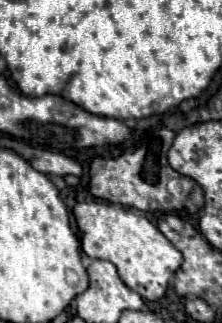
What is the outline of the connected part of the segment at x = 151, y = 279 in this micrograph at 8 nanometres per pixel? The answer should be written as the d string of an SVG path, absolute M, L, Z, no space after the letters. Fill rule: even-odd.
M104 200L76 204L74 216L82 232L82 250L90 258L112 262L118 268L122 282L144 300L160 300L164 296L170 278L182 264L182 254L146 216L138 210L134 212Z

